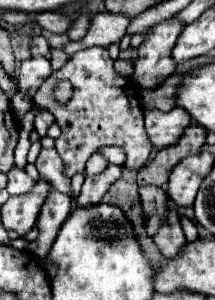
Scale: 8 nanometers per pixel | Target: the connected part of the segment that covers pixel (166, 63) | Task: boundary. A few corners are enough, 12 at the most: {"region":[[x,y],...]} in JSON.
{"region":[[175,16],[151,28],[131,78],[153,90],[175,72],[171,50],[183,24]]}

